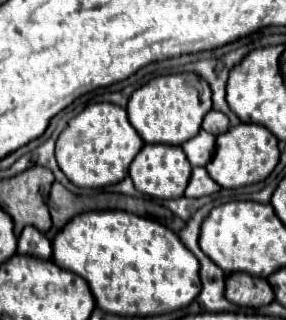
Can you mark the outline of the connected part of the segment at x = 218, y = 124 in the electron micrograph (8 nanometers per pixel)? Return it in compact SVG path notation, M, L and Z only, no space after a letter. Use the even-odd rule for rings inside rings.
M211 110L205 118L203 118L203 124L201 128L213 136L219 136L223 134L227 128L229 128L229 120L223 112L217 112L217 110Z

